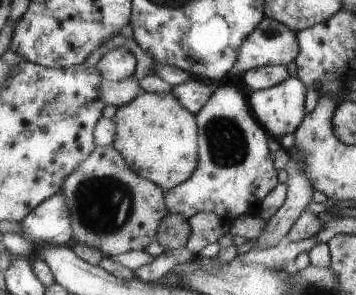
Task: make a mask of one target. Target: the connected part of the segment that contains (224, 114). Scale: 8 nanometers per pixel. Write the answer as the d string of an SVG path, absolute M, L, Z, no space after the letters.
M215 85L214 93L196 114L199 165L190 180L166 191L171 214L181 214L190 220L198 213L209 212L231 222L242 214L260 213L261 203L279 185L278 169L270 151L272 136L257 119L248 96L246 89Z

